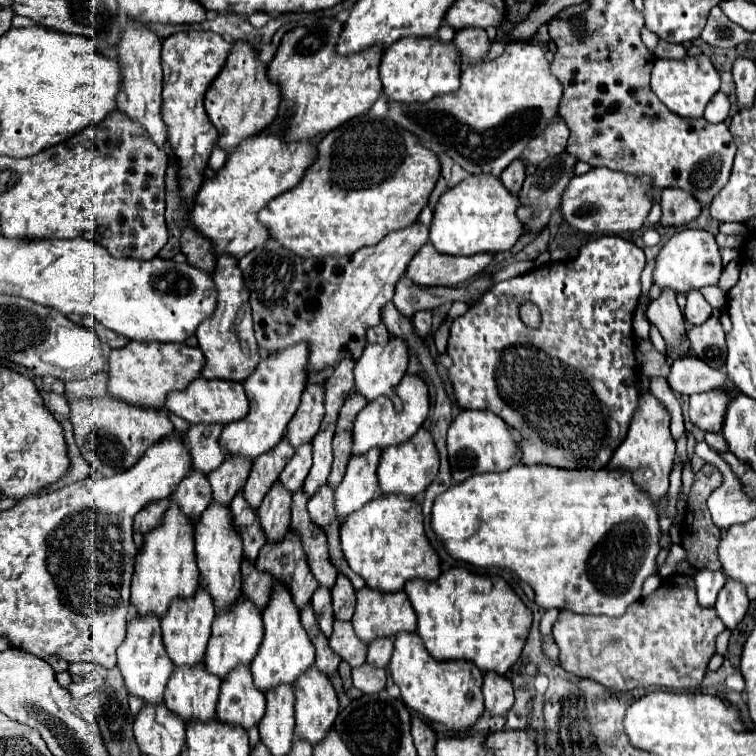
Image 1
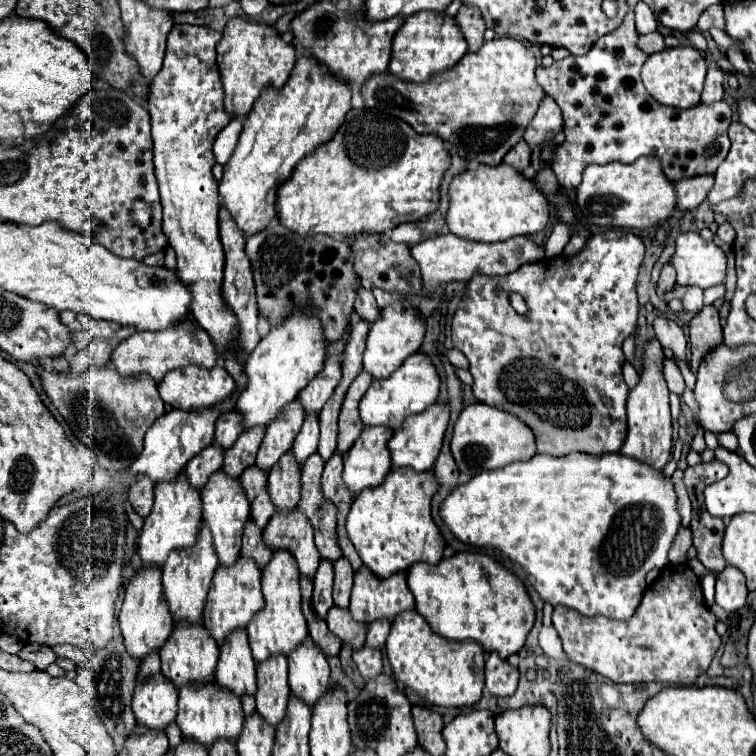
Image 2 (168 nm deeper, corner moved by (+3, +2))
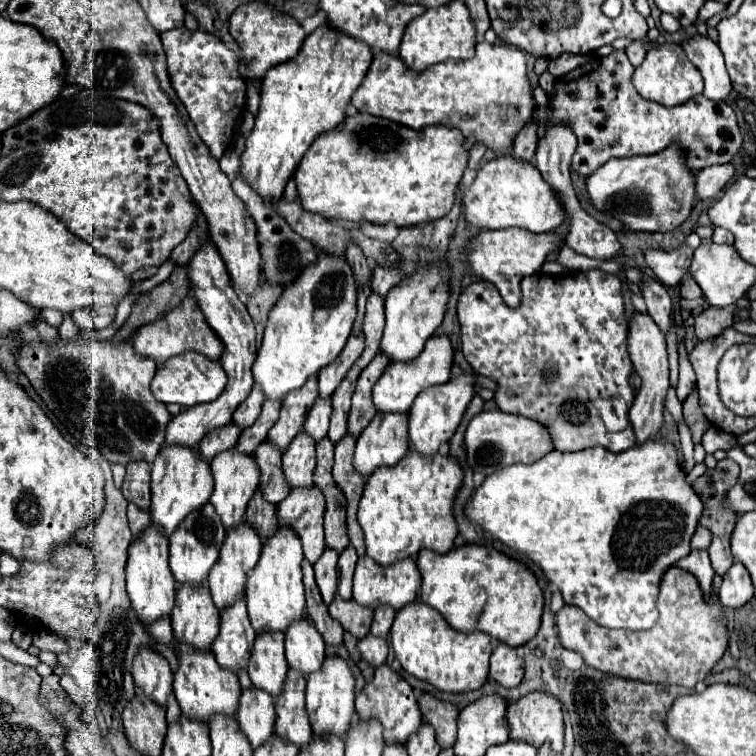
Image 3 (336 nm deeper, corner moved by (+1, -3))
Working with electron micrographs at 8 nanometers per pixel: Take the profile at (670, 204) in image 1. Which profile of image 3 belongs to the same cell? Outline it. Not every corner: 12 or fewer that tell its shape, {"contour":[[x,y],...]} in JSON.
{"contour":[[732,163],[696,173],[696,197],[716,197],[734,177]]}

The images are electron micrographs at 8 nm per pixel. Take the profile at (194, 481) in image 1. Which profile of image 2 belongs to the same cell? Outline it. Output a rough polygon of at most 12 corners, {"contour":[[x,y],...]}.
{"contour":[[208,446],[184,468],[190,486],[202,490],[222,468],[224,450]]}

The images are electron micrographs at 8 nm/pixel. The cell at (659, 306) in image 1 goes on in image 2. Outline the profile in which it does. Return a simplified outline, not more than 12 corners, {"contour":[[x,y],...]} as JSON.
{"contour":[[664,264],[658,296],[670,292],[676,284],[676,272],[670,264]]}

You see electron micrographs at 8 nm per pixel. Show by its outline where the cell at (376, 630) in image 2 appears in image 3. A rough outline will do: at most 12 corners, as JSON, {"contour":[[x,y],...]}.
{"contour":[[374,609],[370,633],[388,637],[396,611]]}

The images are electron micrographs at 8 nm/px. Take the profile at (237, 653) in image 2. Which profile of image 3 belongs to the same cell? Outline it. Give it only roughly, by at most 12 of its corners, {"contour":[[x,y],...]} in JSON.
{"contour":[[246,601],[220,613],[212,649],[232,671],[246,669],[256,635]]}

